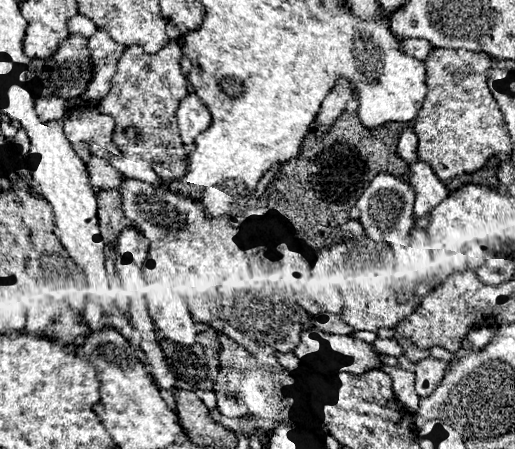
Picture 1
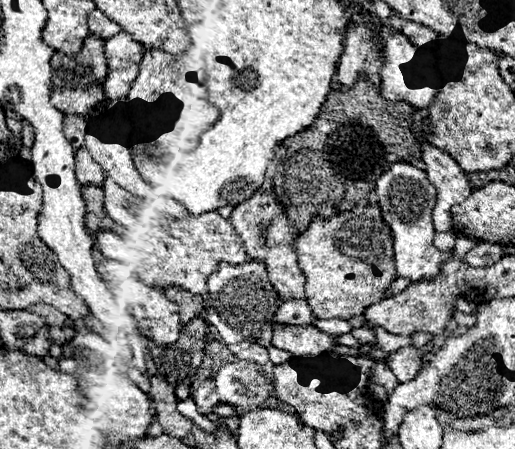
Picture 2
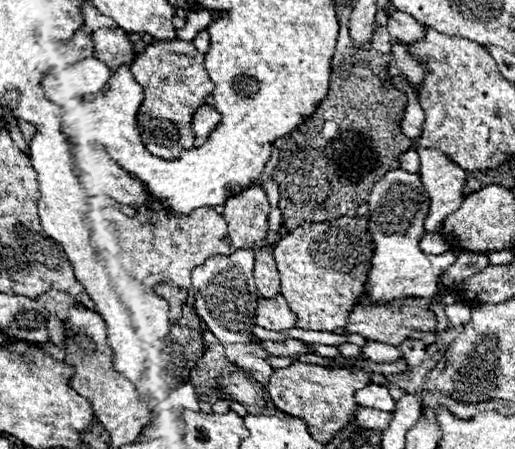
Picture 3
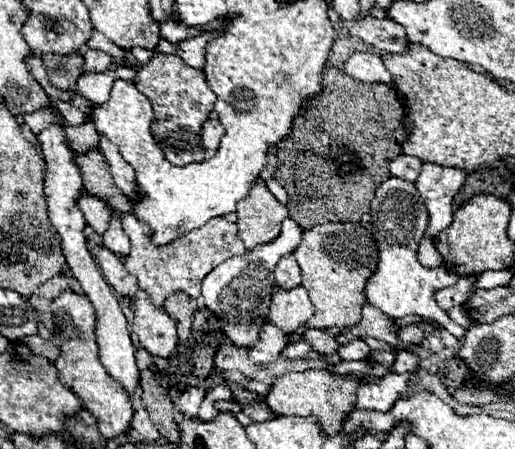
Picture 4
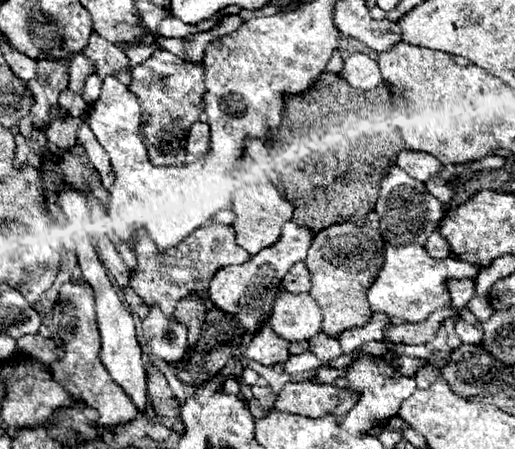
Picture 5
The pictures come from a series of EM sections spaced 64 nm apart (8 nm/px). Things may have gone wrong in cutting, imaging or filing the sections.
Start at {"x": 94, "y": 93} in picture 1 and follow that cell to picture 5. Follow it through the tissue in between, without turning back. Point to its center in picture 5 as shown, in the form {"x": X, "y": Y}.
{"x": 80, "y": 68}

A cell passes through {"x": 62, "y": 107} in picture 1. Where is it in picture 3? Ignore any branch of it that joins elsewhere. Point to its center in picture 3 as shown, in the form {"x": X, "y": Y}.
{"x": 85, "y": 79}

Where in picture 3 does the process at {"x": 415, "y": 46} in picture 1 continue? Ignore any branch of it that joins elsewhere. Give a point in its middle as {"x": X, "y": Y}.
{"x": 403, "y": 27}

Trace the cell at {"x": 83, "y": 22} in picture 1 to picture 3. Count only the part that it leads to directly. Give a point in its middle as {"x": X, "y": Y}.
{"x": 93, "y": 19}

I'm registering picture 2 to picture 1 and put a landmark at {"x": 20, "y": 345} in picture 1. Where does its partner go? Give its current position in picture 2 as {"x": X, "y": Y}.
{"x": 3, "y": 351}

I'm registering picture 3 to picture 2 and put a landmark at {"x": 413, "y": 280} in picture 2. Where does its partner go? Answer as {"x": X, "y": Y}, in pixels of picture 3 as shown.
{"x": 397, "y": 290}

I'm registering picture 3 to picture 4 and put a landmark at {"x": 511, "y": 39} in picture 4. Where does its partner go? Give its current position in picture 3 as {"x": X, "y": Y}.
{"x": 514, "y": 15}

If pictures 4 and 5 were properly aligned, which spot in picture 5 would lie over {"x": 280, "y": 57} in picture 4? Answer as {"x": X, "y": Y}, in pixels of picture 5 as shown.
{"x": 280, "y": 62}

